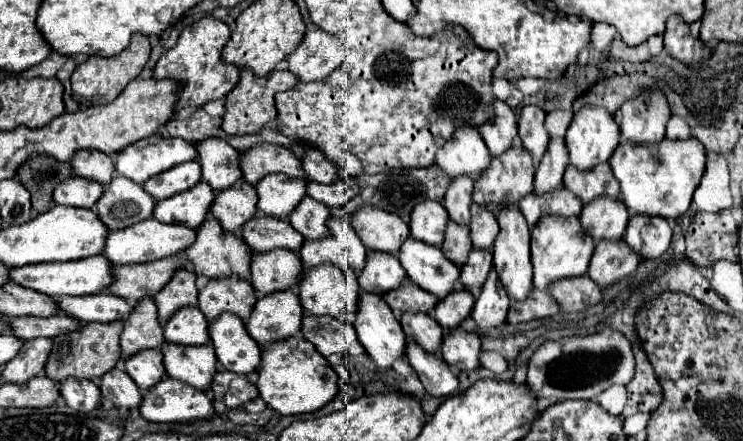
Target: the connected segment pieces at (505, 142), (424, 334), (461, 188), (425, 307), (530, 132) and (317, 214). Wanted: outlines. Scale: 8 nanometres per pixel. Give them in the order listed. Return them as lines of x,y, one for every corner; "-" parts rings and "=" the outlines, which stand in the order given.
495,100
495,118
491,122
485,122
479,126
479,134
483,136
489,152
493,156
503,154
509,146
513,146
517,136
517,118
515,112
503,102
=
401,314
401,328
409,342
417,342
429,352
439,352
443,328
429,314
=
459,176
459,178
451,180
451,184
445,192
445,198
443,198
443,206
447,208
451,220
465,224
465,226
469,224
469,220
471,220
469,206
473,202
471,194
473,194
473,180
469,176
=
401,284
395,290
383,294
385,302
391,306
393,312
431,312
439,298
417,284
=
523,106
519,114
519,138
521,144
529,150
535,162
541,160
541,156
547,150
549,144
549,134
543,126
545,122
545,112
539,106
=
303,196
301,204
289,214
289,222
293,224
295,230
303,234
307,240
317,240
327,234
325,222
329,220
329,208
321,202
315,202
309,196

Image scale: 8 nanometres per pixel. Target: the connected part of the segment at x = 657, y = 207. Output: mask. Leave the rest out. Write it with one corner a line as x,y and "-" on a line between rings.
697,138
687,140
661,140
653,146
641,146
635,142
621,142
611,154
609,164
621,184
621,196
631,214
663,216
677,220
689,210
695,188
705,172
705,148

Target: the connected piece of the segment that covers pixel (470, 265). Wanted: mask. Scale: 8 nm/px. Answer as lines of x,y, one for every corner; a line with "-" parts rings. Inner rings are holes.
471,248
467,262
461,268
459,274
459,282
463,284
463,288
469,288
471,292
479,292
489,270
493,266
493,252
489,248
481,250
481,248

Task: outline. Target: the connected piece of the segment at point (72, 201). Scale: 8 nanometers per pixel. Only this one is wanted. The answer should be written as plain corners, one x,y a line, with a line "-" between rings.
71,176
55,186
53,202
63,206
75,206
75,208
93,208
101,192
103,192
103,186
99,182

